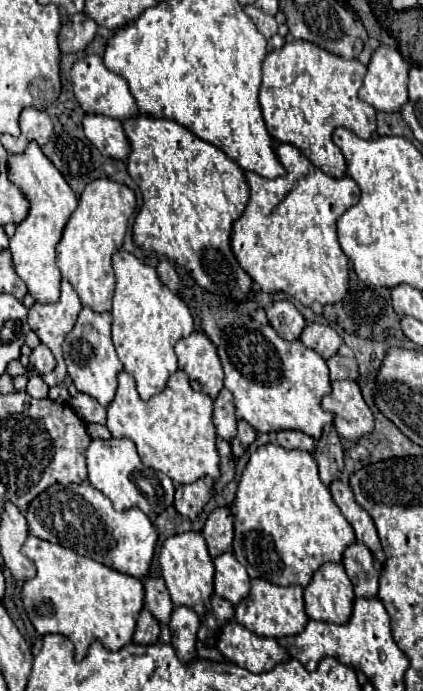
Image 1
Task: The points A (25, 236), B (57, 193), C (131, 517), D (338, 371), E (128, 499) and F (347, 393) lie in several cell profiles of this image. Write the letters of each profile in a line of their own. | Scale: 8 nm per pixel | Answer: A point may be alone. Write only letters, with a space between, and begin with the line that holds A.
A B
C
D
E
F

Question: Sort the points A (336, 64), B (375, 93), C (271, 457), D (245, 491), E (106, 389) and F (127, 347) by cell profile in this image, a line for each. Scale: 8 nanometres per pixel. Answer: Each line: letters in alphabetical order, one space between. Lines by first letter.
A
B
C D
E
F

